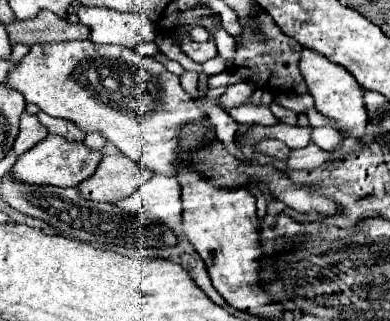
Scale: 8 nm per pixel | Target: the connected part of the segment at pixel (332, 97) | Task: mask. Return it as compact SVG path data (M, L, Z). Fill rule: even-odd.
M310 48L302 50L298 66L300 66L300 74L308 84L310 94L314 96L316 110L332 118L340 132L352 132L354 138L362 138L364 128L368 124L368 112L364 108L364 88L360 88L356 78L348 70L344 70L344 66L340 68L340 64L332 64L328 58L324 58L322 54Z

